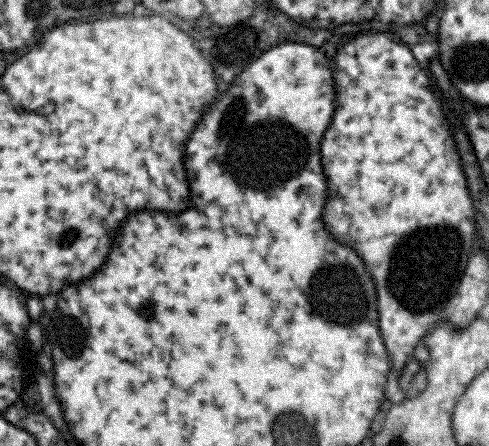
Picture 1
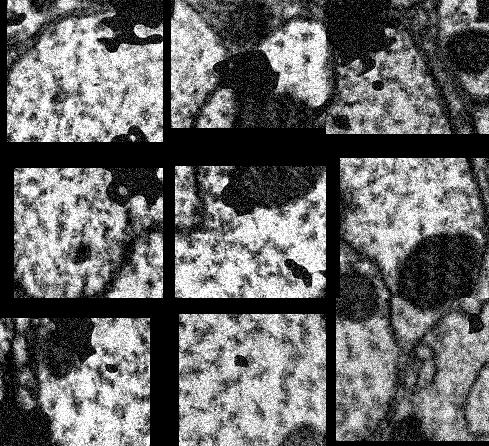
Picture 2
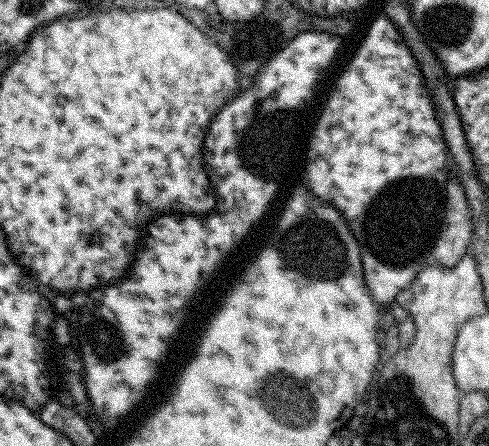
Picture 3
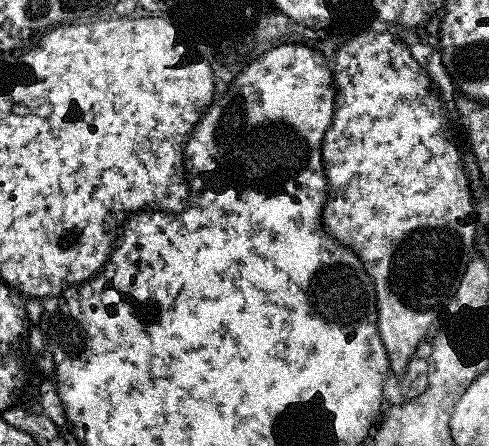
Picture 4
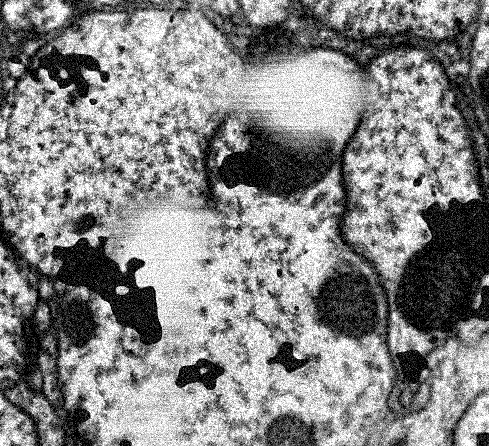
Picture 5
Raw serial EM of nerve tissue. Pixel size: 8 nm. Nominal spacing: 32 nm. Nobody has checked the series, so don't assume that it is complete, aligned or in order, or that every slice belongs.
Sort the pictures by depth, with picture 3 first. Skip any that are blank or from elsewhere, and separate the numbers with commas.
3, 2, 5, 1, 4

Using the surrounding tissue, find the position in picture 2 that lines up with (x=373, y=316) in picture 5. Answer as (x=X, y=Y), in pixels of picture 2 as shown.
(x=373, y=298)

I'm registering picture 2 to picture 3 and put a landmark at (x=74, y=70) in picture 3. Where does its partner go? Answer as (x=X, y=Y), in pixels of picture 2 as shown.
(x=78, y=65)

